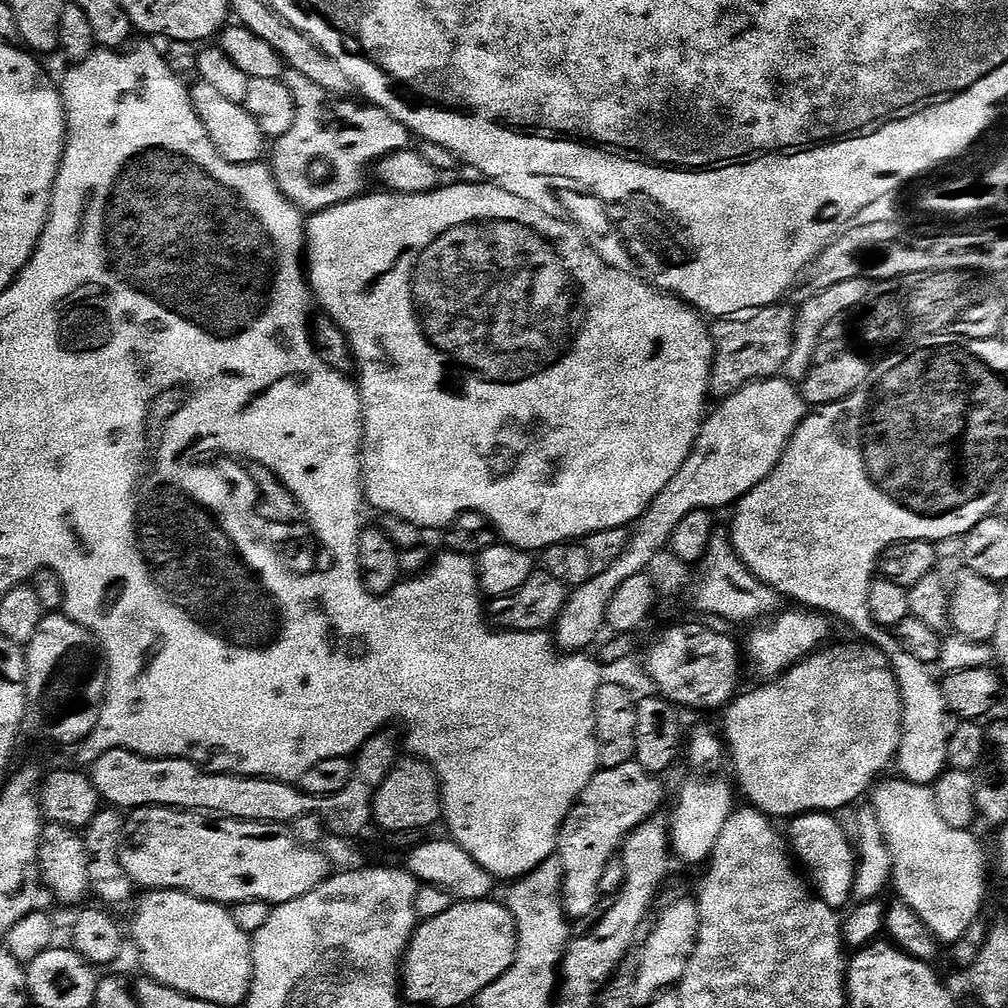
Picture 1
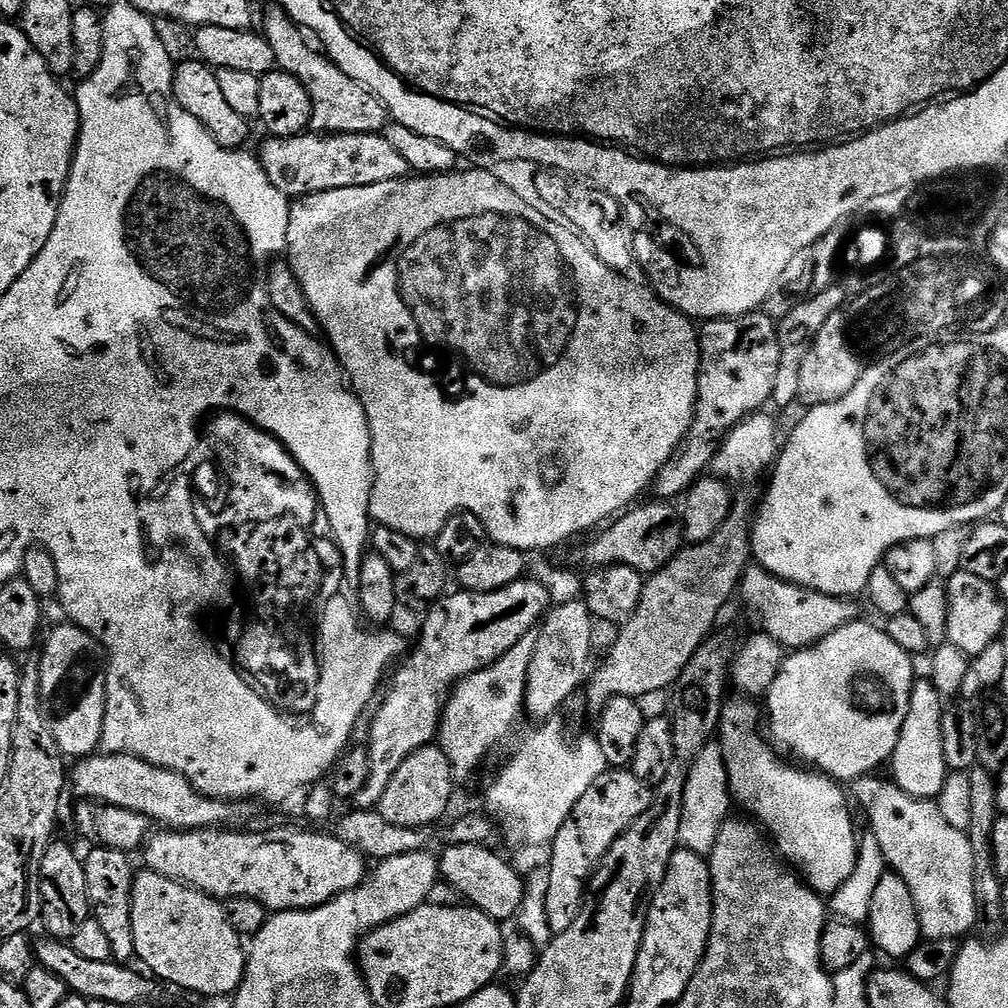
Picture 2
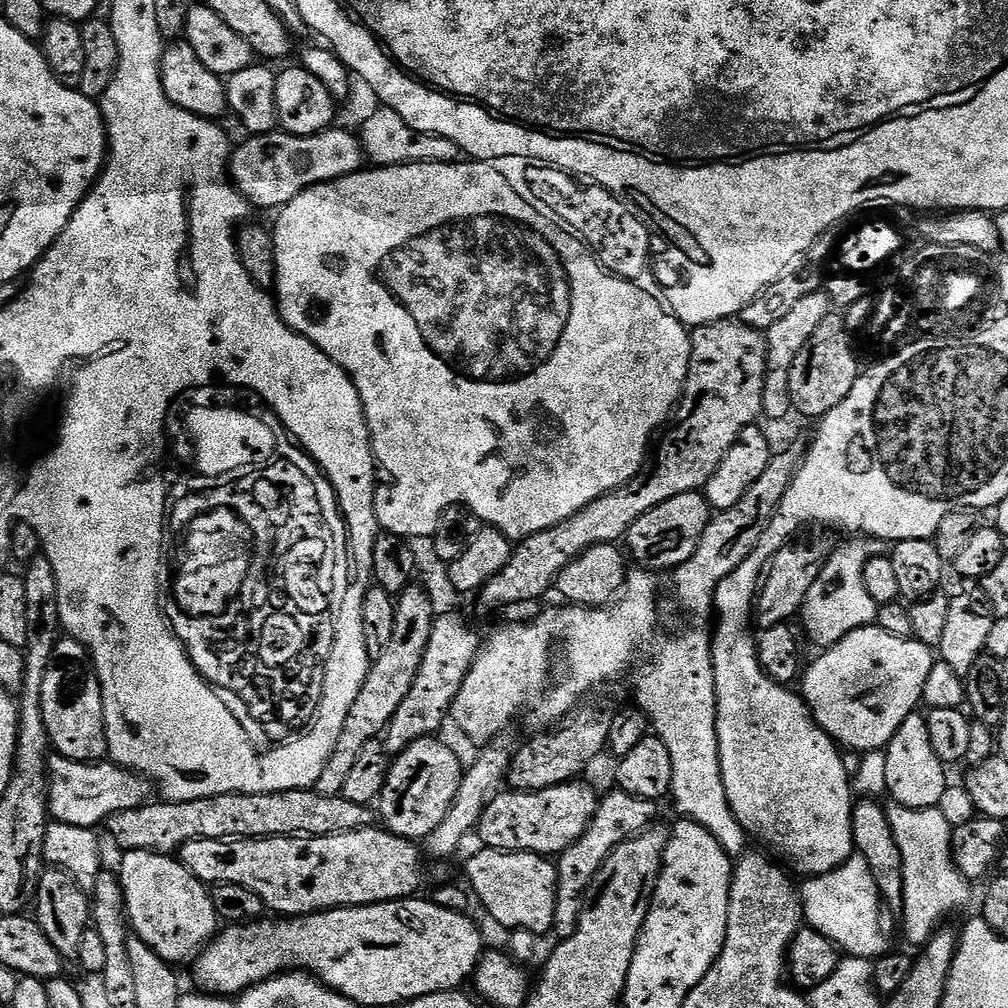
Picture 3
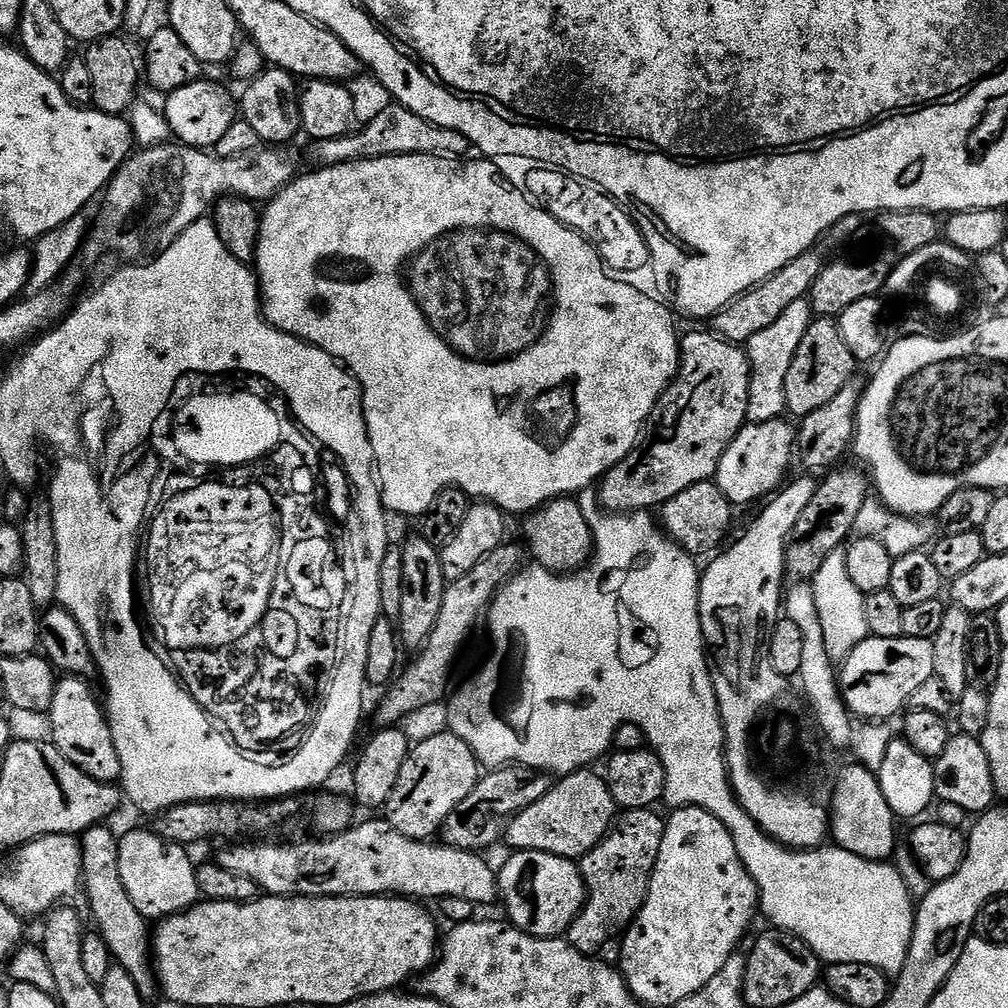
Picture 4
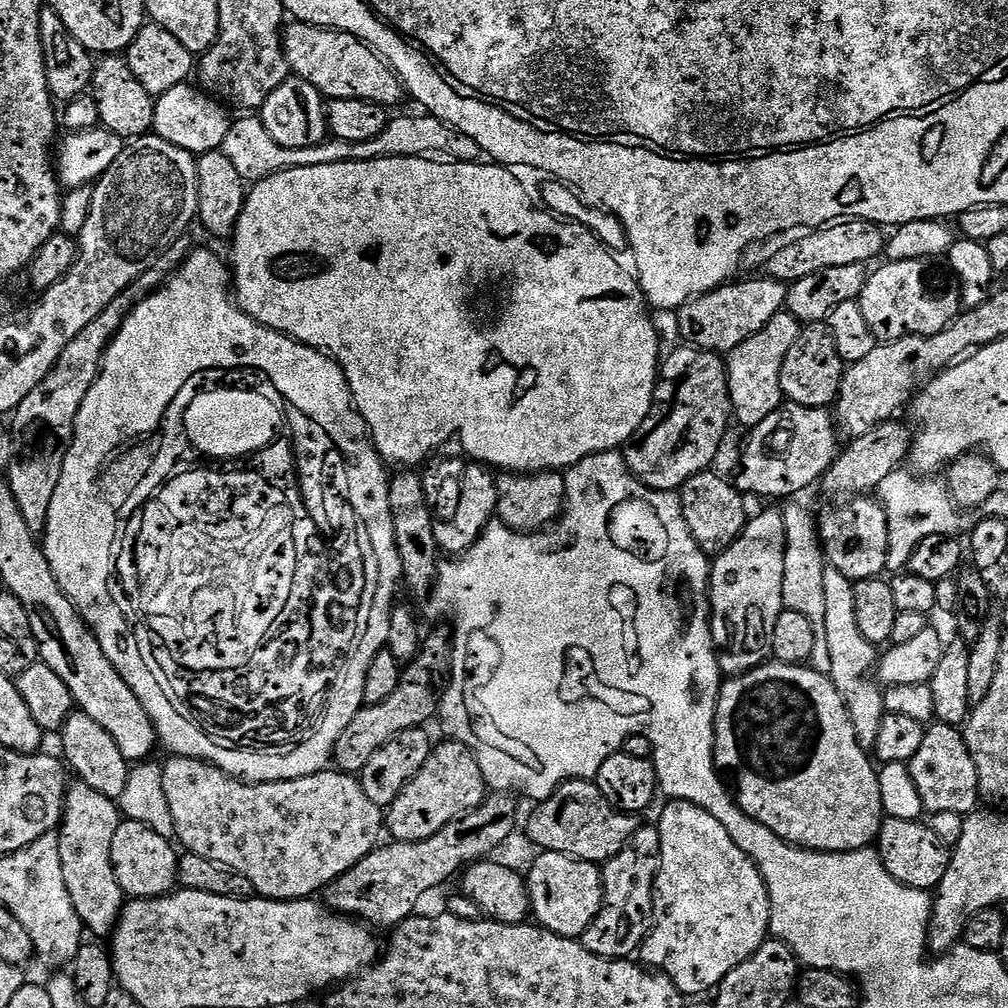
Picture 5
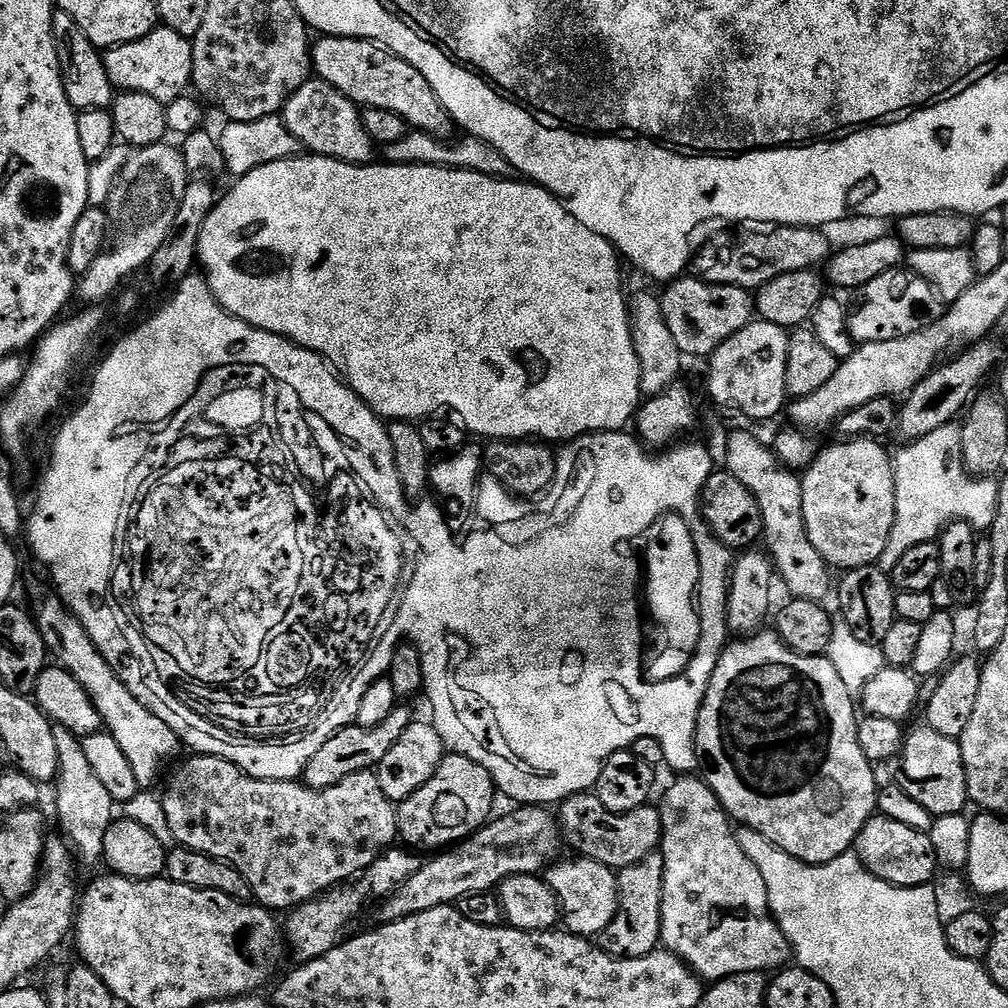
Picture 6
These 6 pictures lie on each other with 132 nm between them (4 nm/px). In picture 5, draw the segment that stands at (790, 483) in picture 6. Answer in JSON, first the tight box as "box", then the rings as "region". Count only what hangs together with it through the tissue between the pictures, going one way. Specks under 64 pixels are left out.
{"box":[781,502,832,675],"region":[[[790,502],[781,509],[784,526],[784,558],[782,596],[785,608],[806,616],[814,624],[814,654],[811,667],[819,670],[821,675],[832,671],[830,650],[826,641],[826,598],[824,597],[823,575],[828,567],[827,559],[820,543],[819,529],[815,517],[802,506]]]}

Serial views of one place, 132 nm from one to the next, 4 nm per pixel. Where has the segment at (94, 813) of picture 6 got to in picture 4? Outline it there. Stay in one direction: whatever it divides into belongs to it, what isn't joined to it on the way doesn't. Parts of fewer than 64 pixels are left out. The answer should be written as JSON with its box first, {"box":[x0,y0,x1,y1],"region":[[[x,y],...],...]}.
{"box":[79,826,158,1002],"region":[[[108,826],[87,828],[79,837],[80,865],[82,866],[82,896],[88,899],[88,908],[92,911],[95,931],[106,942],[113,961],[134,978],[134,986],[138,986],[138,994],[149,1002],[158,996],[158,981],[146,947],[146,937],[150,928],[142,914],[138,914],[134,902],[130,902],[130,894],[126,894],[126,886],[122,886],[122,874],[118,874],[117,833],[112,833]]]}

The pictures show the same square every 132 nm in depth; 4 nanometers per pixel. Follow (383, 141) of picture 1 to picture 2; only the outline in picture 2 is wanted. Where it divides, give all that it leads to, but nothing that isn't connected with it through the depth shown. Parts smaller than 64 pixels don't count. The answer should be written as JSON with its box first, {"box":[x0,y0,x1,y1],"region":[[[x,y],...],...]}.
{"box":[262,2,390,134],"region":[[[272,2],[272,5],[264,12],[264,28],[262,27],[262,35],[266,38],[266,42],[270,42],[270,50],[274,50],[274,58],[276,59],[276,68],[279,71],[290,74],[294,78],[298,78],[298,82],[302,82],[302,86],[306,86],[306,94],[310,94],[310,102],[312,103],[312,123],[311,131],[316,134],[370,134],[371,132],[383,133],[384,129],[390,123],[388,109],[385,108],[383,102],[368,88],[364,88],[354,78],[350,78],[342,71],[332,60],[329,60],[323,51],[314,49],[308,45],[309,37],[305,35],[299,24],[288,15],[288,12],[279,2]]]}

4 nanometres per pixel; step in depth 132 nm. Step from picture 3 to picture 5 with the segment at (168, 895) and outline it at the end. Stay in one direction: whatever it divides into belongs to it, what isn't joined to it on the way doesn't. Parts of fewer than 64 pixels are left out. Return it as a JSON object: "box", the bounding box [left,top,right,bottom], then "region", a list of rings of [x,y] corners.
{"box":[114,819,178,900],"region":[[[121,819],[118,830],[114,833],[114,874],[118,878],[118,886],[122,886],[125,897],[137,900],[155,900],[158,896],[166,896],[177,887],[176,871],[178,870],[178,852],[172,849],[173,841],[169,837],[150,830],[150,826],[142,826],[142,822]]]}

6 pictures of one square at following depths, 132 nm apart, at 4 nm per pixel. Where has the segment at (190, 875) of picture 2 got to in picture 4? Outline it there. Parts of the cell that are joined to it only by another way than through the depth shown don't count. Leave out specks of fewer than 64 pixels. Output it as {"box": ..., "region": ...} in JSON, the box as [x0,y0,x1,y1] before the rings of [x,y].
{"box":[218,819,500,906],"region":[[[387,819],[368,820],[365,824],[357,823],[351,828],[347,828],[345,832],[337,832],[329,835],[327,838],[316,838],[320,840],[308,840],[305,844],[264,844],[268,842],[240,842],[237,848],[228,848],[218,857],[218,863],[222,870],[230,870],[230,874],[242,874],[242,878],[250,878],[250,882],[254,882],[257,889],[263,890],[270,896],[399,896],[401,898],[415,898],[420,902],[439,902],[442,898],[449,896],[450,898],[466,898],[466,902],[477,906],[483,904],[497,903],[500,894],[500,882],[498,872],[495,867],[491,868],[486,861],[483,860],[483,855],[467,852],[461,848],[449,848],[443,842],[425,842],[422,840],[411,840],[402,834],[398,834],[393,830]]]}

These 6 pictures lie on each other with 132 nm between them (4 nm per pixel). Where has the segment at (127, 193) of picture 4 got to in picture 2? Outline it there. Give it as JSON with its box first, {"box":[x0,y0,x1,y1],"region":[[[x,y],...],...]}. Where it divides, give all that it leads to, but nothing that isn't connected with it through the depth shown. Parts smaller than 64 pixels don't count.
{"box":[258,132,410,198],"region":[[[379,132],[370,134],[305,134],[290,138],[265,139],[264,149],[258,152],[261,166],[270,182],[284,196],[299,198],[315,192],[338,190],[350,186],[374,186],[378,182],[403,180],[410,169],[406,158]]]}

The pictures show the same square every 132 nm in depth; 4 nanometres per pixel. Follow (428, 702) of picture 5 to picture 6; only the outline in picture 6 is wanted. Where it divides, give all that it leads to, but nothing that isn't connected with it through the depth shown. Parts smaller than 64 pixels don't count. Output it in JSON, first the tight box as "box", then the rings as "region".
{"box":[302,706,414,790],"region":[[[404,706],[396,707],[390,714],[390,718],[378,722],[378,726],[362,727],[361,724],[351,723],[348,727],[338,730],[322,746],[318,746],[318,754],[306,762],[306,770],[302,777],[303,783],[314,790],[324,790],[342,782],[342,778],[350,778],[350,774],[367,772],[375,769],[377,764],[386,758],[386,754],[402,738],[402,733],[406,731],[406,726],[414,723],[414,715]]]}

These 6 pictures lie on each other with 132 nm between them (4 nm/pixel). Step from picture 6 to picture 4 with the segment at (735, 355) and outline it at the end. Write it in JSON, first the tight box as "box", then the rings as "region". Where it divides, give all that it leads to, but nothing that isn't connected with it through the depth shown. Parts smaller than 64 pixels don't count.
{"box":[746,299,814,424],"region":[[[807,299],[793,302],[783,313],[778,322],[766,326],[759,334],[754,334],[746,345],[748,365],[750,366],[750,394],[748,395],[749,424],[761,424],[779,420],[786,412],[786,374],[790,371],[790,362],[806,338],[814,319],[811,303]]]}

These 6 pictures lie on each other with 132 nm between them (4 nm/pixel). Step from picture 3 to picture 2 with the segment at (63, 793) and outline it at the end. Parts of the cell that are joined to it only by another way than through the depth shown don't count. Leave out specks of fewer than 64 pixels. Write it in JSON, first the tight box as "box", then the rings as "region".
{"box":[70,752,251,830],"region":[[[109,752],[107,754],[93,754],[77,759],[76,764],[70,768],[70,788],[77,792],[77,797],[109,804],[110,806],[122,806],[122,810],[134,810],[140,814],[146,814],[149,821],[161,820],[161,825],[172,830],[191,830],[194,828],[220,828],[228,826],[231,820],[244,820],[251,814],[251,803],[233,802],[231,800],[216,800],[213,796],[204,796],[198,790],[194,790],[192,783],[182,774],[178,774],[169,768],[159,768],[156,764],[146,762],[137,756],[127,756],[121,752]]]}

